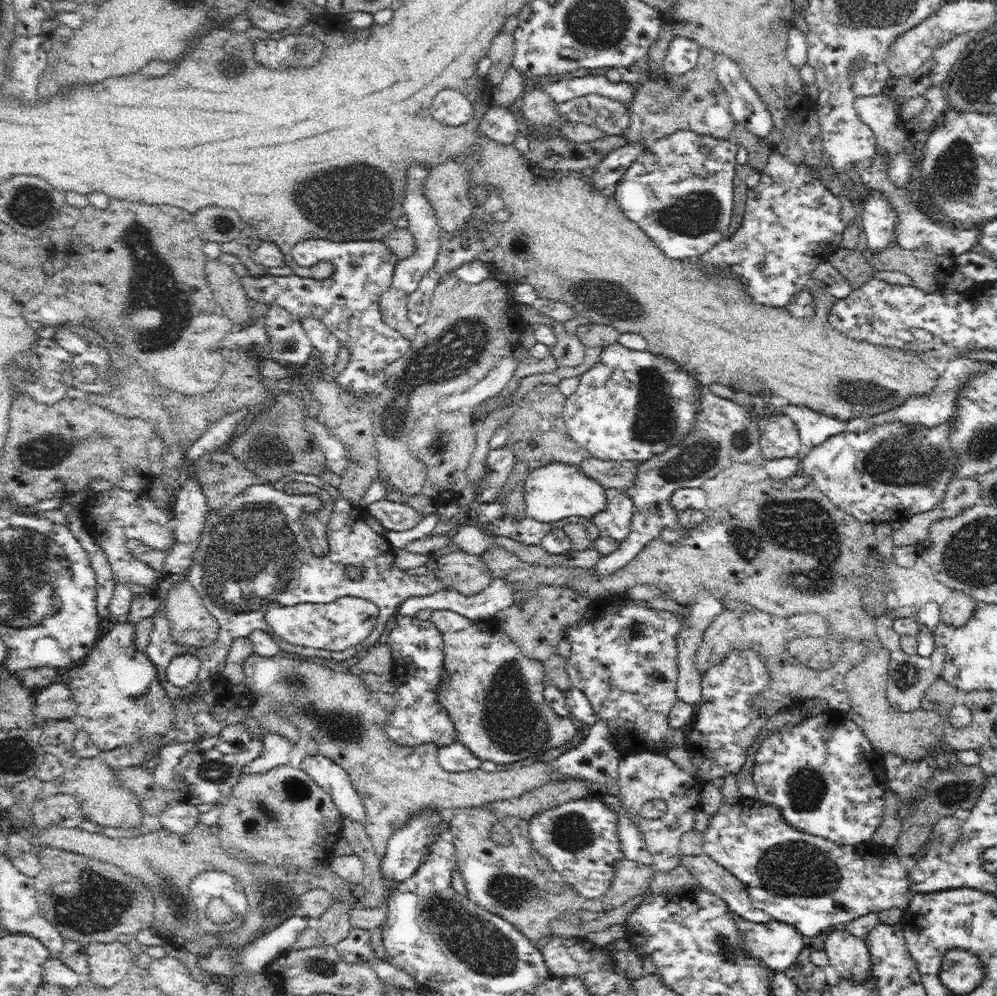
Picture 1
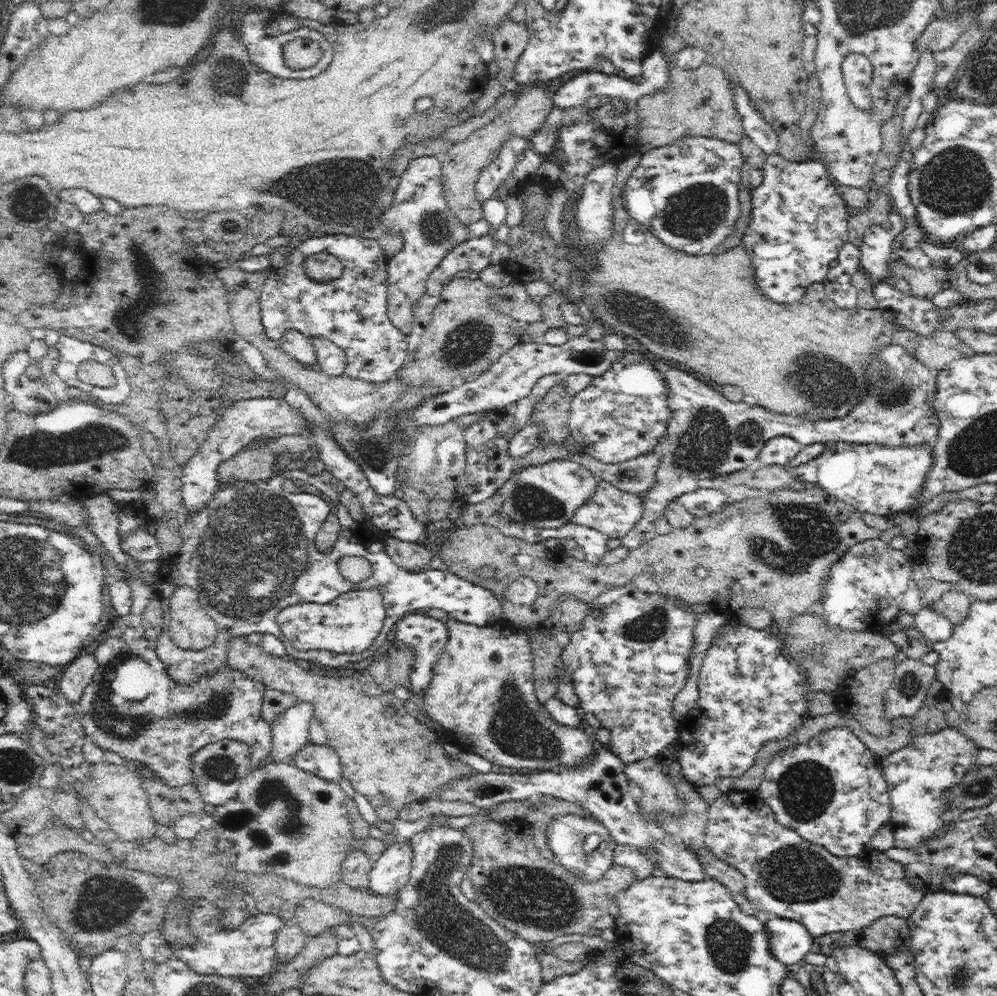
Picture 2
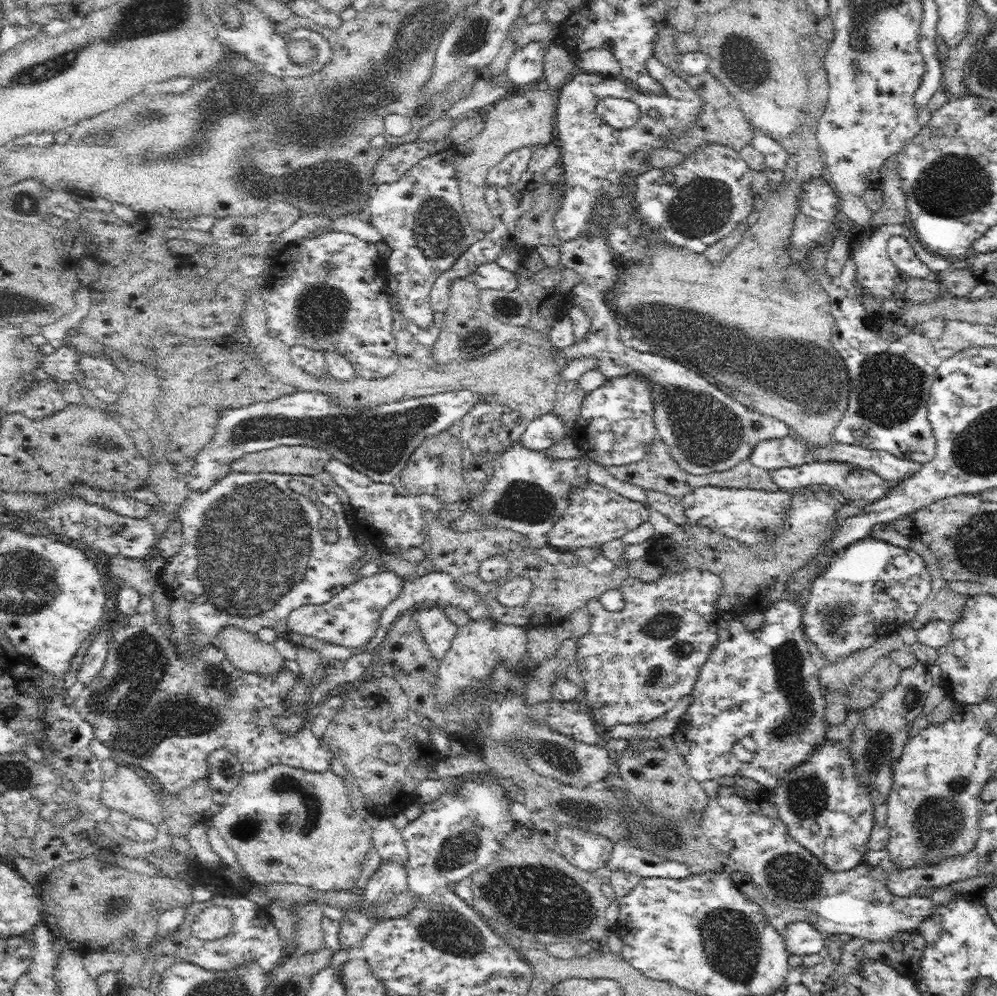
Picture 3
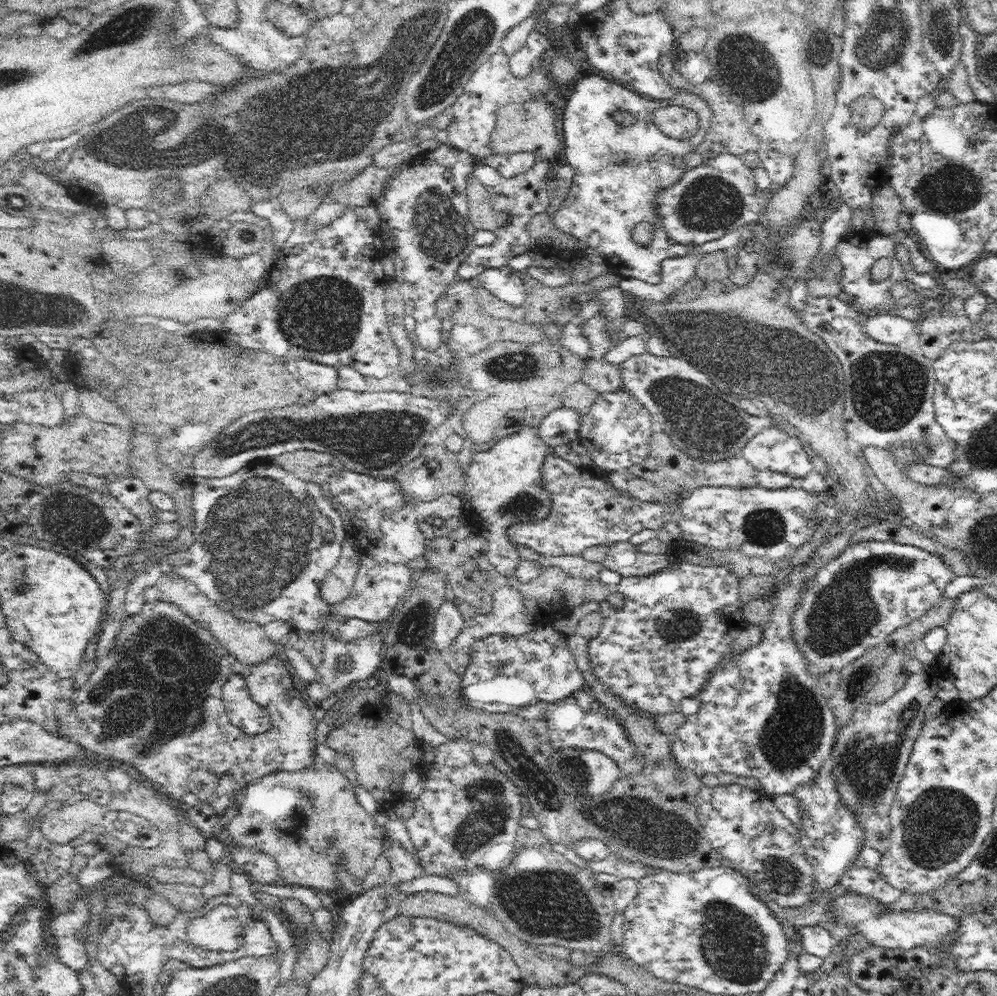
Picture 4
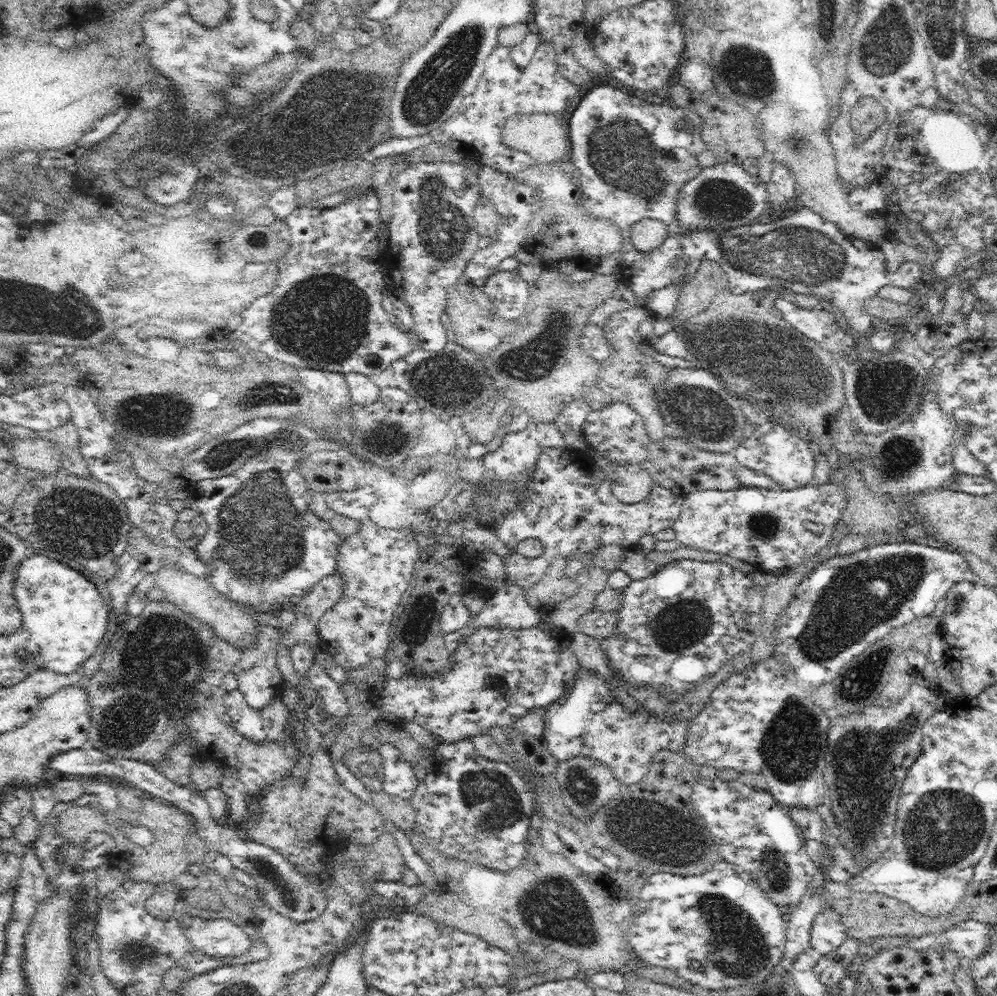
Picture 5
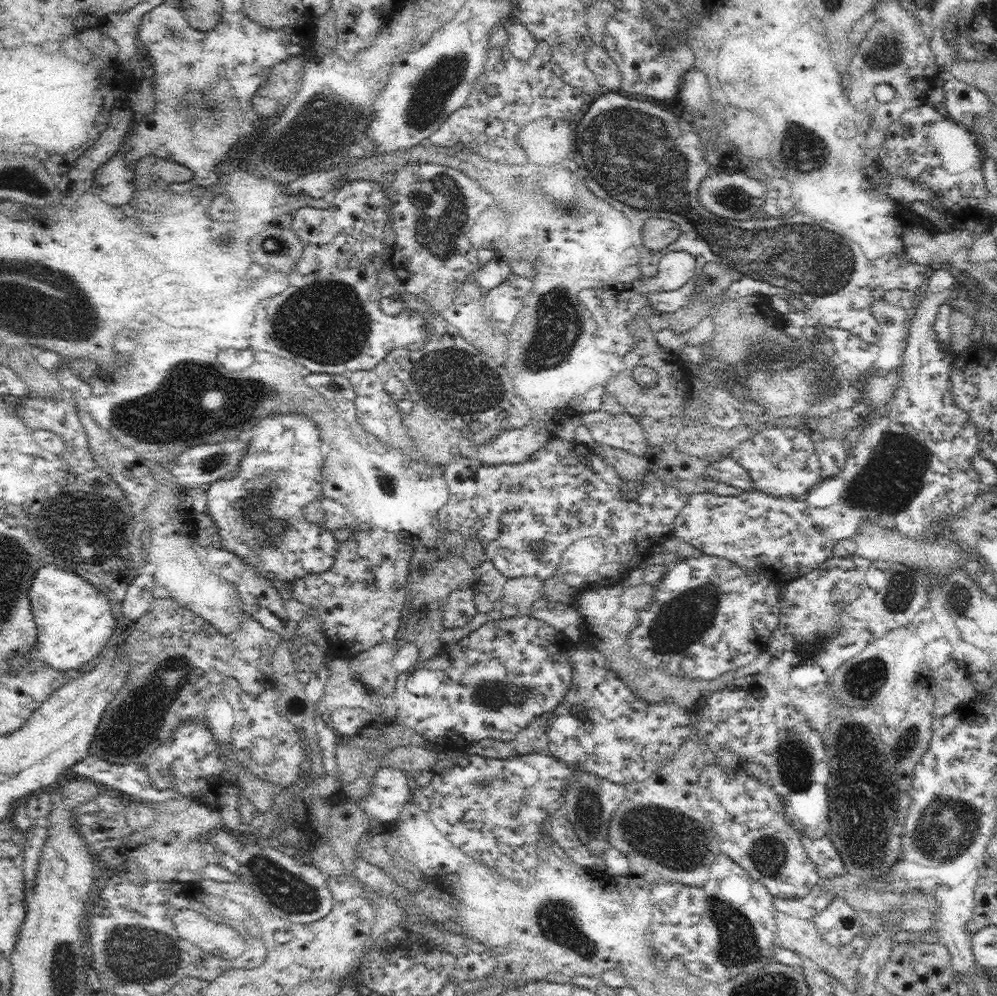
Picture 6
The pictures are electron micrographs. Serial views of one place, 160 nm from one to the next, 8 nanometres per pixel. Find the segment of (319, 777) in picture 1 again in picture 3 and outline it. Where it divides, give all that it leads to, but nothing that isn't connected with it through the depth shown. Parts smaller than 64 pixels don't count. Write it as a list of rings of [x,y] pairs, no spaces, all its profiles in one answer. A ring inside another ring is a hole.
[[[142,595],[135,613],[124,615],[119,612],[110,619],[112,638],[108,642],[103,670],[75,698],[80,716],[92,725],[95,738],[111,750],[113,761],[136,764],[148,770],[150,776],[159,782],[158,790],[174,796],[192,782],[208,777],[208,756],[216,748],[229,750],[240,761],[243,772],[248,774],[263,771],[274,764],[287,764],[314,772],[331,768],[330,747],[310,731],[313,717],[308,717],[305,725],[295,733],[274,727],[276,716],[289,715],[284,700],[288,690],[298,684],[297,675],[288,669],[275,675],[260,675],[233,668],[217,643],[198,647],[195,653],[186,651],[180,655],[170,641],[172,623],[168,621],[160,625],[154,616],[152,597]]]

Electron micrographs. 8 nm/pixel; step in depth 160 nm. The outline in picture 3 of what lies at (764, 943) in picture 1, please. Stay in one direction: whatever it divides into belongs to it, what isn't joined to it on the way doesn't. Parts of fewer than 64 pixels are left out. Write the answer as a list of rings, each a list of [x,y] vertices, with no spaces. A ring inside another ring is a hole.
[[[794,922],[782,934],[788,954],[800,956],[824,953],[825,936],[813,924]]]

